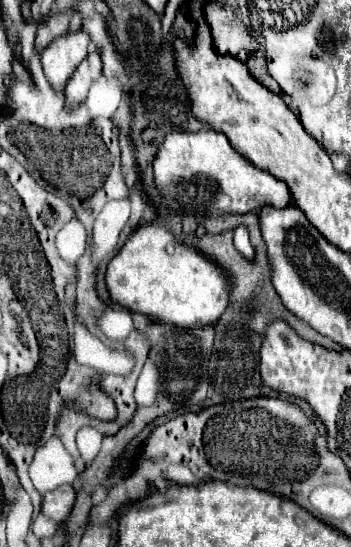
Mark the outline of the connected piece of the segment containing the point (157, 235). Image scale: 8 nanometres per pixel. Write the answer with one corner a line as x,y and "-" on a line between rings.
156,224
134,230
110,260
104,280
112,302
170,326
196,328
214,324
228,304
228,272
186,244
176,242
170,230

